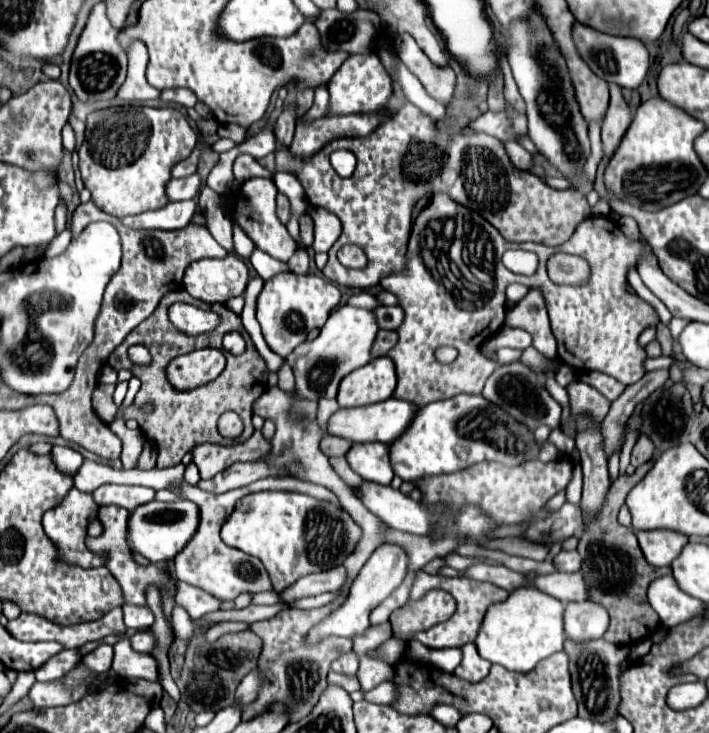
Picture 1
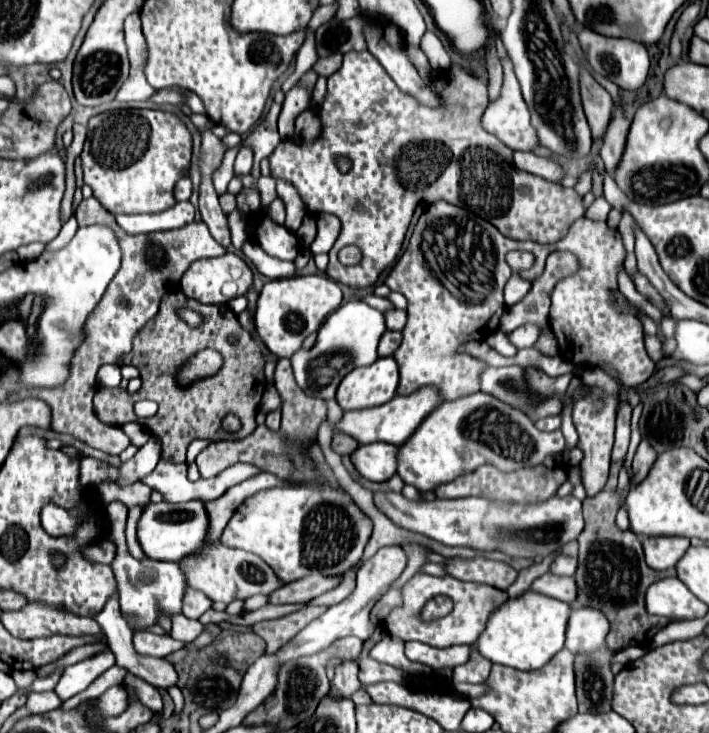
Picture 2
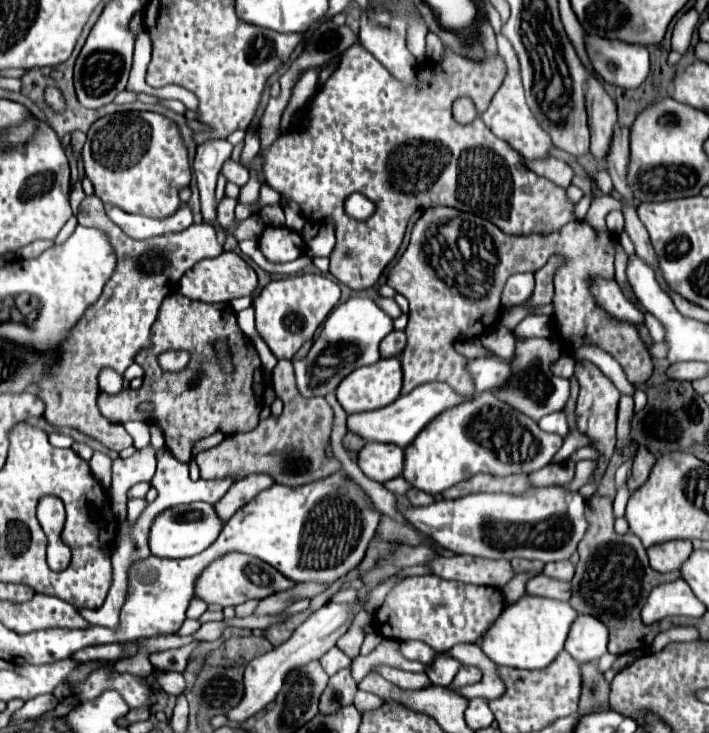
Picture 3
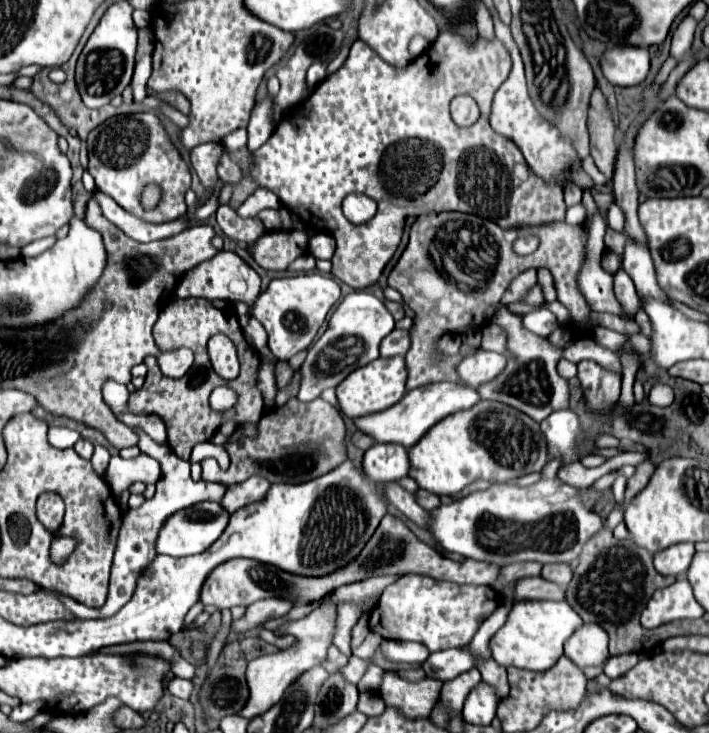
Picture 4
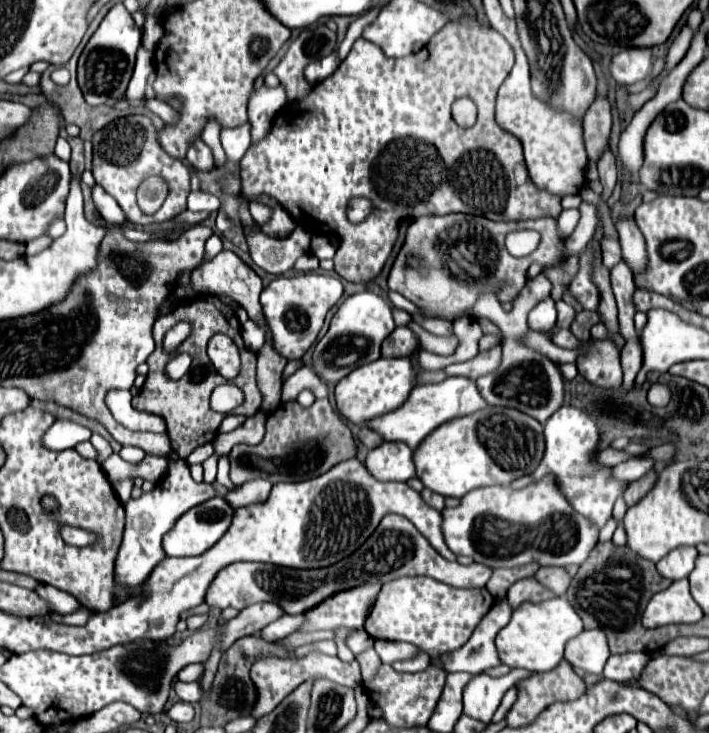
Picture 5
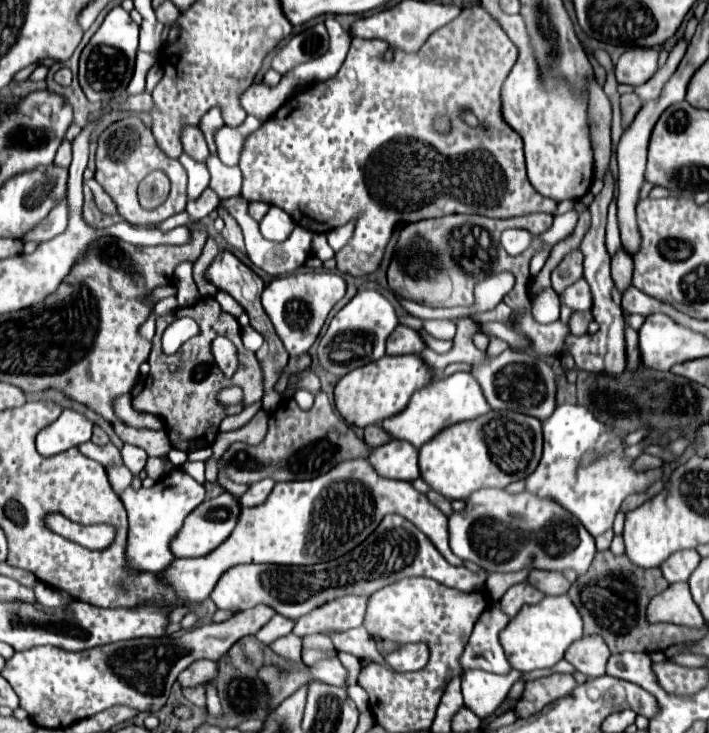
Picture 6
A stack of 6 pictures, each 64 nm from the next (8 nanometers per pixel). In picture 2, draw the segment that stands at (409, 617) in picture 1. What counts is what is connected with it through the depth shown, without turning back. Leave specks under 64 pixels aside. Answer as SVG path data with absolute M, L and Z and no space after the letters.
M434 596L432 600L428 600L420 612L420 618L424 622L430 622L430 620L438 620L446 614L450 614L452 610L452 600L446 598L446 596Z

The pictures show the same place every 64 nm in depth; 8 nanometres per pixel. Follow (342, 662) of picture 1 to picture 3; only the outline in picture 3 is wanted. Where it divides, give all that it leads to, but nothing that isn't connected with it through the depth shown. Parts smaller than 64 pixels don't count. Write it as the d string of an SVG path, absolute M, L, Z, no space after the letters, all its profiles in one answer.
M350 668L338 670L330 678L330 682L320 698L320 712L336 712L342 706L350 706L356 692L358 692L358 684L352 678Z

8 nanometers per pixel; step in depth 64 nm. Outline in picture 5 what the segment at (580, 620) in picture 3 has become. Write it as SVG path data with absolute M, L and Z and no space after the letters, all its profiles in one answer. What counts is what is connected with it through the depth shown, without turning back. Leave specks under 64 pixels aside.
M598 628L582 630L578 636L574 636L574 640L566 644L566 652L564 652L564 658L574 668L582 668L590 674L602 674L608 656L610 652L608 652L606 636L602 636Z

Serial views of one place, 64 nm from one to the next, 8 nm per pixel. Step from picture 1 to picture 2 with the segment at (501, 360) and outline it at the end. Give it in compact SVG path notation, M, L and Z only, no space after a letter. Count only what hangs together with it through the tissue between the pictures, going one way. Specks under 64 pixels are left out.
M496 330L492 336L488 336L486 338L486 342L498 352L498 354L502 354L502 356L516 356L516 348L512 348L512 344L508 344L508 340L506 340L506 334L502 332L502 330Z

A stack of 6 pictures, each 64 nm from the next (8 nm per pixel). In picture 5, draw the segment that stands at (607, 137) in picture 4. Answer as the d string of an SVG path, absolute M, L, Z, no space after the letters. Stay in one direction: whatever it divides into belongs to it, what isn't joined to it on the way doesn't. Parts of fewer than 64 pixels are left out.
M606 146L606 150L602 152L602 156L600 156L600 160L598 160L598 174L600 174L600 182L602 182L602 186L604 186L602 202L608 200L608 196L612 194L612 190L614 190L614 186L616 186L616 182L618 182L618 176L620 176L618 172L620 172L618 160L616 160L612 148Z

